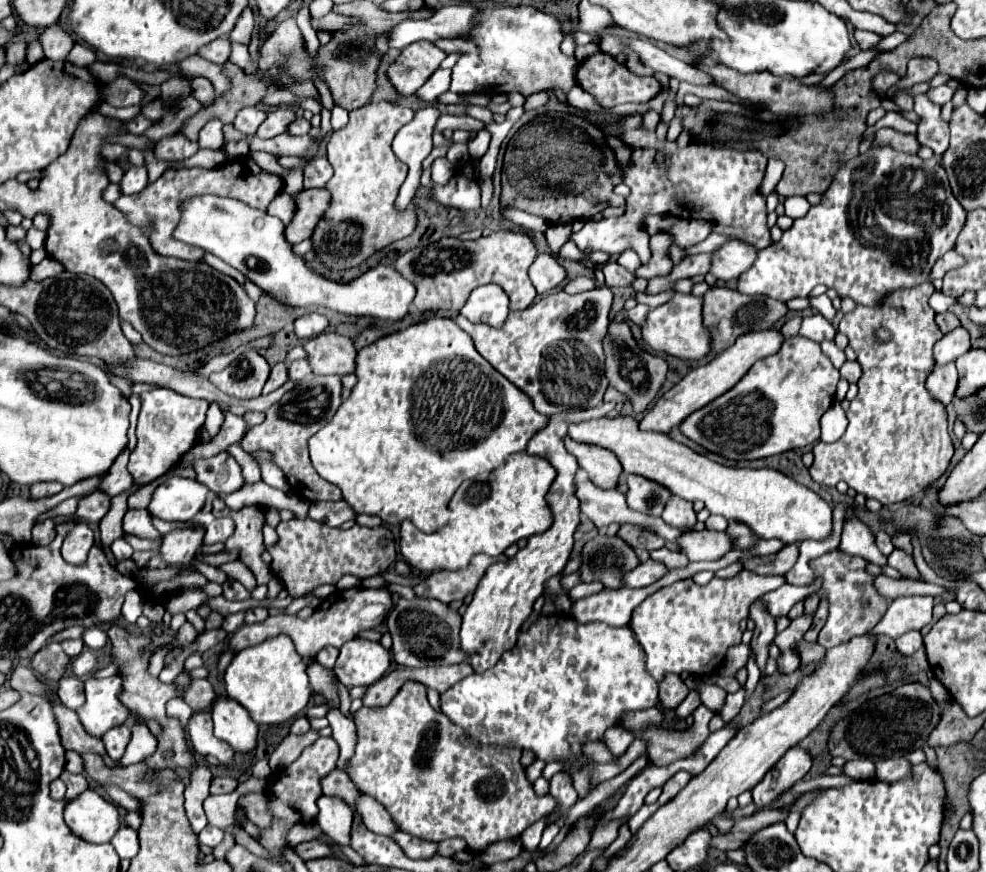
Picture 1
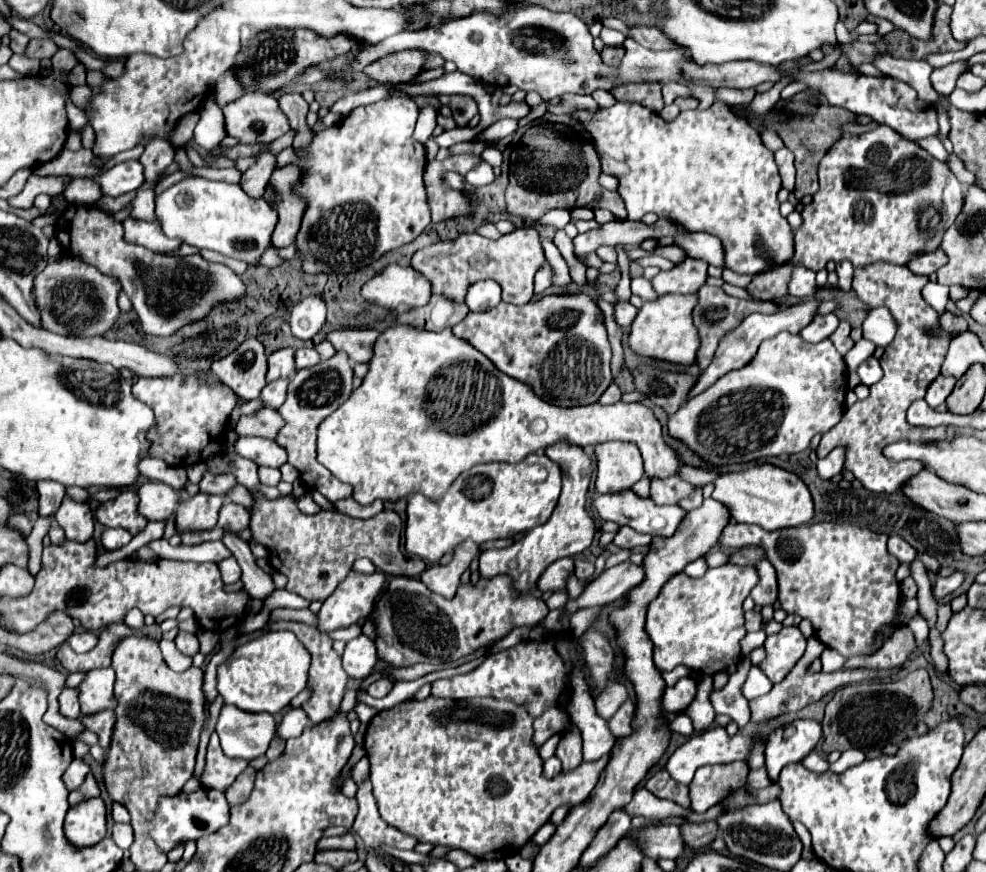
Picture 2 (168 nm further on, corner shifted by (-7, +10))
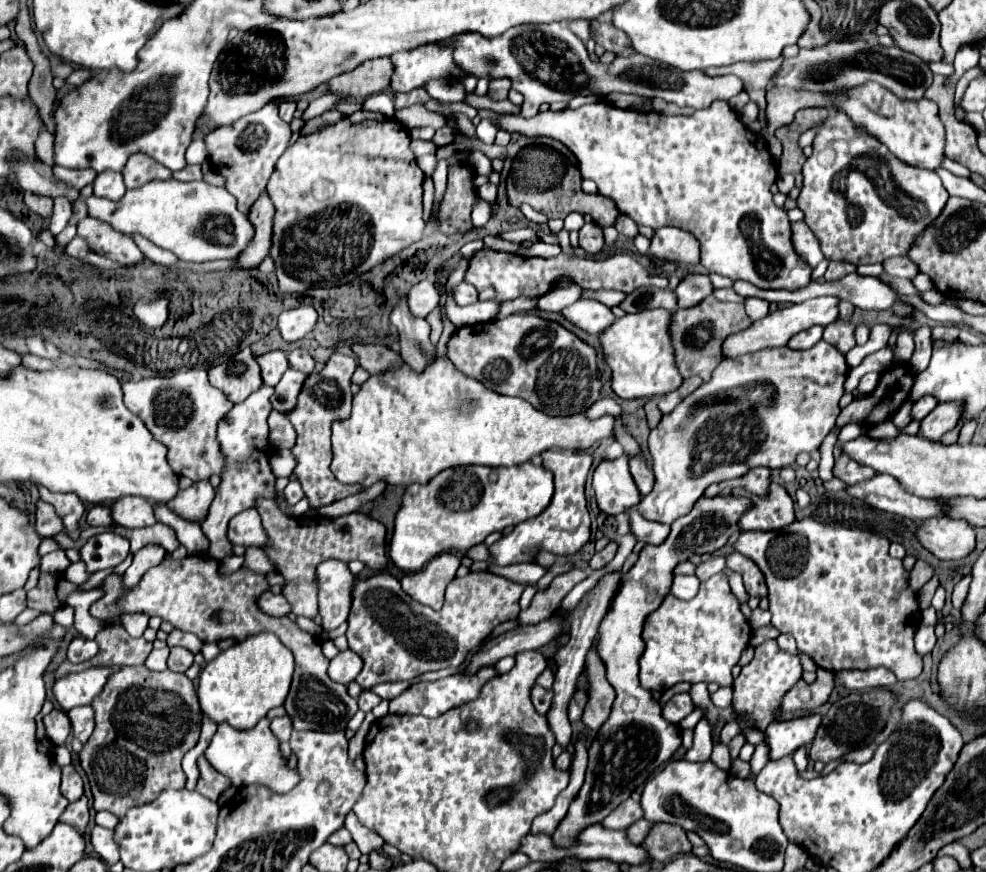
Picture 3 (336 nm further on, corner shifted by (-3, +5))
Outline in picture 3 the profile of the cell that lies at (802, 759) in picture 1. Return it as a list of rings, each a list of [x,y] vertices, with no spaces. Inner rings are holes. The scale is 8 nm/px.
[[[808,714],[792,720],[776,720],[766,730],[770,758],[784,758],[796,748],[812,742],[820,726],[820,714]]]

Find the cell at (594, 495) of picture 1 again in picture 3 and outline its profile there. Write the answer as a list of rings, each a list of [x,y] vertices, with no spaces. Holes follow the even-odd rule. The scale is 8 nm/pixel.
[[[628,512],[628,518],[630,518],[630,530],[640,542],[662,544],[670,534],[670,526],[664,526],[660,522],[650,522],[642,518],[638,512]]]

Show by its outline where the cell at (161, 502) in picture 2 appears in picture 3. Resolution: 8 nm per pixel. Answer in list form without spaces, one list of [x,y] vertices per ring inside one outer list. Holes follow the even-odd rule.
[[[120,498],[110,504],[112,520],[124,528],[144,528],[154,524],[152,504],[144,498]]]

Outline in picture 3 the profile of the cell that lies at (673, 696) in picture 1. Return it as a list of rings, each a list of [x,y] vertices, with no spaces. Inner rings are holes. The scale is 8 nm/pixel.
[[[674,694],[662,708],[662,714],[668,722],[678,724],[682,718],[686,718],[694,710],[692,698],[688,694]]]

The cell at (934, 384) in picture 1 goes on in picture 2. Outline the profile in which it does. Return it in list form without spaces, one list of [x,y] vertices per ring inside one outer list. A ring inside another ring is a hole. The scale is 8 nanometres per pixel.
[[[938,375],[938,377],[932,381],[932,385],[928,387],[928,391],[926,391],[926,401],[928,401],[928,405],[934,407],[934,409],[940,407],[940,405],[946,401],[946,397],[952,393],[954,385],[956,385],[956,377]]]

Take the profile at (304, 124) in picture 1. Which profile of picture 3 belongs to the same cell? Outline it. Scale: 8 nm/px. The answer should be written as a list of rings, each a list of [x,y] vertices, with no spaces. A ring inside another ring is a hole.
[[[268,102],[264,108],[236,120],[232,126],[222,126],[204,136],[208,160],[214,170],[218,170],[226,180],[226,190],[238,200],[238,210],[248,214],[250,206],[266,192],[268,178],[274,172],[276,160],[284,154],[290,142],[290,124],[278,116],[278,104]]]

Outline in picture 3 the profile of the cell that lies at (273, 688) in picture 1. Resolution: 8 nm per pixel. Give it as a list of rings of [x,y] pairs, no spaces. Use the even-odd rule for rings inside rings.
[[[258,632],[204,666],[198,680],[198,702],[202,712],[216,724],[228,722],[236,730],[250,730],[270,708],[282,706],[290,690],[294,670],[292,652],[270,632]]]

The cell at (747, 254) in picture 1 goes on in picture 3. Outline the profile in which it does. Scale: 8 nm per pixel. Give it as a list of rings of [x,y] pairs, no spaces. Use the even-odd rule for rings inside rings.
[[[660,228],[650,238],[652,256],[660,260],[674,260],[686,264],[698,264],[698,242],[686,230]]]

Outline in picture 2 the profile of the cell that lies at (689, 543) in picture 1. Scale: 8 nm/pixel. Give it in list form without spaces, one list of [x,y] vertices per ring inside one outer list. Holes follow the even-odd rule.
[[[728,523],[720,535],[720,545],[728,549],[740,549],[746,545],[760,545],[768,553],[768,561],[776,567],[778,573],[778,601],[786,613],[800,615],[810,619],[816,631],[816,637],[824,641],[828,647],[836,649],[844,657],[866,655],[882,647],[882,643],[874,643],[874,637],[882,623],[890,623],[900,605],[900,585],[894,577],[900,561],[892,557],[886,549],[888,535],[874,533],[870,529],[862,529],[850,523],[812,523],[796,529],[780,529],[780,531],[764,531],[758,525],[746,523]]]

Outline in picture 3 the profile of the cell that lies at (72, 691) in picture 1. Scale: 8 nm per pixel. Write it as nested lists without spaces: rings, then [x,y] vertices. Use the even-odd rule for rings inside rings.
[[[54,708],[48,716],[44,716],[44,728],[46,728],[46,738],[50,740],[50,744],[54,746],[66,744],[70,736],[70,722],[66,712]]]

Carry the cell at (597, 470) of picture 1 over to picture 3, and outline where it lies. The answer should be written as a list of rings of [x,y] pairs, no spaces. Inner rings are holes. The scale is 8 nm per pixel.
[[[628,456],[602,460],[594,470],[592,486],[598,508],[608,516],[618,516],[640,504],[640,492],[628,472]]]

